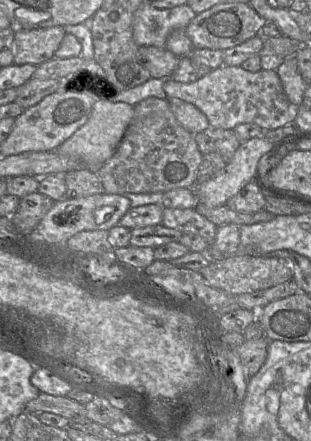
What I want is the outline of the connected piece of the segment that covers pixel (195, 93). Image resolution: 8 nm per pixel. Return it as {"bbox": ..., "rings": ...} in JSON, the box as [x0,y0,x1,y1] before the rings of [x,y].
{"bbox":[163,65,295,130],"rings":[[[222,65],[192,83],[167,78],[163,89],[169,98],[178,98],[196,106],[215,128],[234,129],[242,123],[254,123],[263,130],[271,130],[294,124],[295,107],[287,99],[276,70],[248,72],[241,66]]]}

